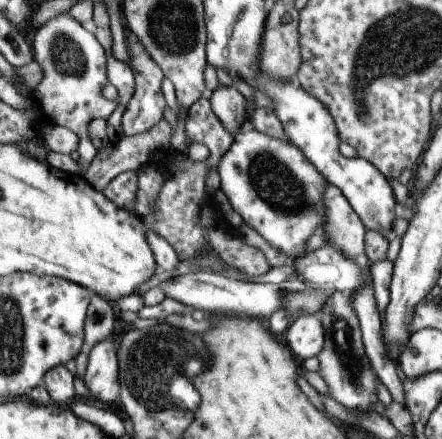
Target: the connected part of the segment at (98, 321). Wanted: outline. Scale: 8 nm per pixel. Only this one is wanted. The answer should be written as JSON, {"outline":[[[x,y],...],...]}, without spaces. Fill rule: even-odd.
{"outline":[[[94,294],[89,306],[88,318],[86,320],[86,344],[79,356],[74,359],[76,362],[76,375],[84,378],[87,371],[88,356],[92,348],[114,334],[114,326],[119,317],[116,306],[102,296]]]}

